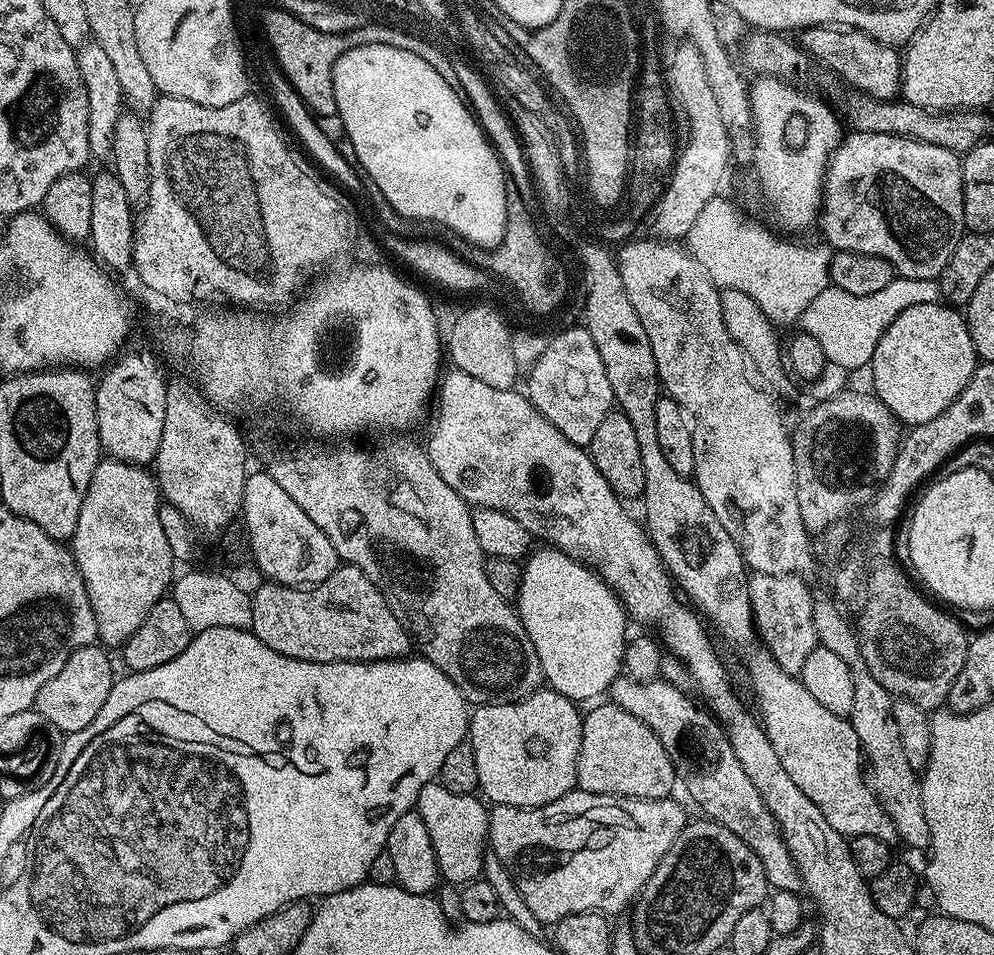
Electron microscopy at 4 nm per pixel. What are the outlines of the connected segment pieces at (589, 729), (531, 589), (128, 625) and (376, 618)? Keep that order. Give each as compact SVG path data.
M605 702L605 704L597 703L595 706L597 708L592 708L589 712L585 711L582 716L582 742L580 743L580 749L578 750L578 762L576 763L576 788L581 792L589 792L590 794L602 794L603 796L625 796L626 798L638 798L639 800L667 800L673 795L672 787L678 784L678 775L675 766L671 762L670 754L662 746L662 742L659 741L658 734L654 732L645 722L640 721L638 718L634 717L632 714L627 713L626 710L620 708L614 703Z
M551 546L540 547L544 548L538 549L536 553L533 551L523 561L520 591L514 600L515 607L534 646L547 687L554 692L561 692L566 699L573 702L595 701L609 691L610 685L621 673L626 643L624 627L630 624L629 617L620 597L605 580L601 580L600 573L595 568L589 568L587 564Z
M104 458L90 478L90 486L86 490L82 510L78 514L78 526L70 541L70 551L86 582L90 606L94 606L99 643L109 649L119 649L127 642L130 634L134 634L134 630L138 630L138 626L142 624L142 618L150 614L150 606L165 599L173 583L174 559L159 521L161 503L162 495L155 475L139 464Z
M352 564L337 568L326 582L311 587L291 588L285 584L261 583L257 592L251 593L252 627L250 631L270 650L286 658L302 662L334 662L335 660L395 660L409 655L410 637L403 622L394 614L383 592Z

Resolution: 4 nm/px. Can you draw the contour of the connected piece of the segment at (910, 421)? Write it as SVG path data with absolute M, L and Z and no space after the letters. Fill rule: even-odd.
M943 302L902 310L881 336L870 363L871 391L904 426L925 424L951 406L976 373L978 357L963 311Z

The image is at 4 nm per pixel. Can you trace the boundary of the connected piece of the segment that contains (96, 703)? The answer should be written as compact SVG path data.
M99 643L74 650L74 654L66 658L66 666L42 686L34 705L35 711L42 713L62 733L86 730L86 726L98 718L98 710L102 710L102 702L106 702L114 683L112 660L107 654Z

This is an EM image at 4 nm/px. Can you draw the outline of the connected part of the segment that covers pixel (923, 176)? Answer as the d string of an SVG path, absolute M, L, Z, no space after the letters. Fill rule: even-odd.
M849 131L837 144L828 158L828 170L824 177L824 187L820 198L820 214L818 228L824 231L823 239L833 249L861 252L864 255L876 255L885 259L896 274L906 279L937 279L940 271L946 266L950 254L954 254L954 246L966 234L964 226L964 183L962 182L962 160L955 152L944 149L940 145L930 145L924 141L910 137L891 136L890 134L864 133Z

